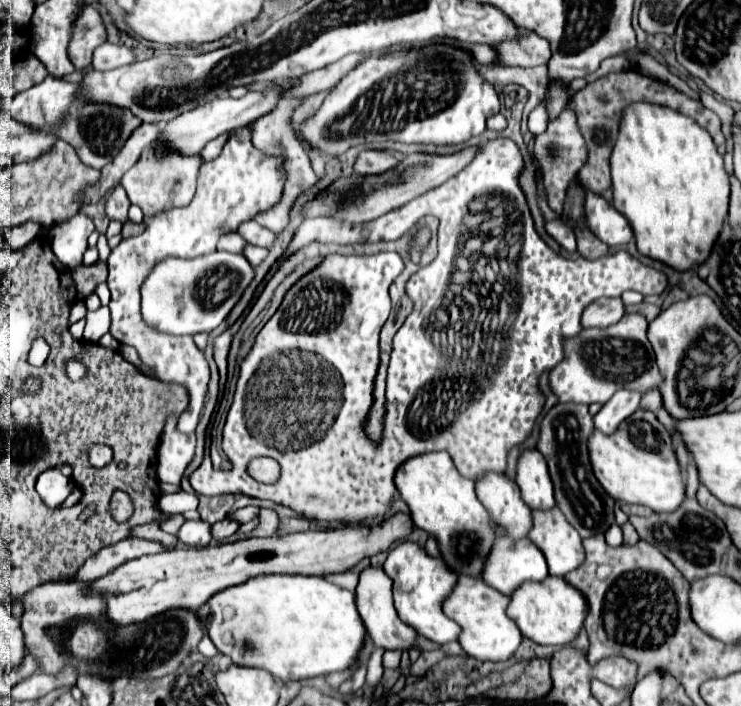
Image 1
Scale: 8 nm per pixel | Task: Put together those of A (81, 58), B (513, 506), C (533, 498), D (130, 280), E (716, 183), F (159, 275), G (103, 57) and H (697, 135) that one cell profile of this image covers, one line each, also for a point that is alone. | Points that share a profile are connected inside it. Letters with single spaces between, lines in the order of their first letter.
A
B
C
D
E H
F
G

